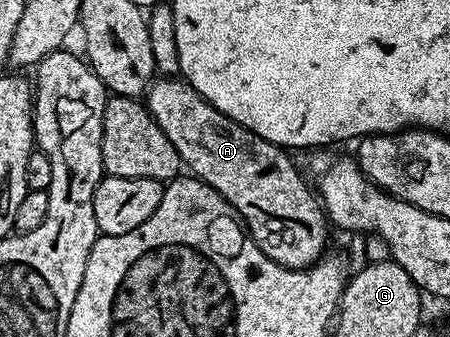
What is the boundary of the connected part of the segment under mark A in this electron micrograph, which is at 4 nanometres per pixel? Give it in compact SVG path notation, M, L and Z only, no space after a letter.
M181 79L153 81L147 92L147 108L179 151L184 168L237 208L263 255L288 269L308 269L326 256L325 240L331 230L327 214L318 194L309 190L282 146L235 123Z

